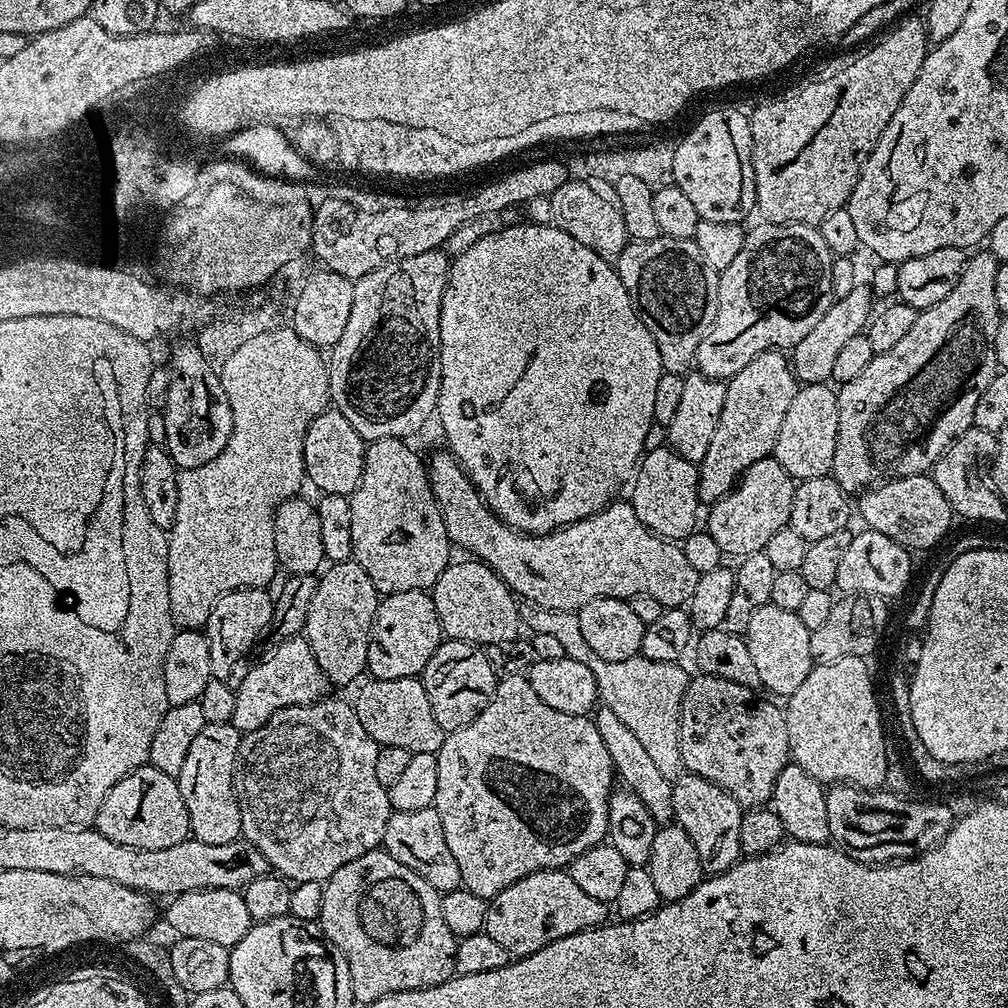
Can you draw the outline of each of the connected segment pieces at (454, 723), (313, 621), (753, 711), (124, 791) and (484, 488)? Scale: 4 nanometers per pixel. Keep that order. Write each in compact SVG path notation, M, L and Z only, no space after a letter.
M445 639L424 667L422 679L426 694L430 694L430 706L434 706L434 718L438 718L438 726L447 734L470 726L470 722L490 706L496 693L498 673L481 645Z
M355 559L341 560L331 567L316 581L304 632L329 681L333 685L348 684L351 680L359 681L359 676L368 672L372 624L376 621L382 596L377 592L370 574L366 574Z
M701 675L691 681L686 707L680 718L680 745L682 762L693 776L701 776L726 790L740 803L741 808L753 810L765 807L772 799L776 781L792 755L792 739L785 709L771 699L759 700L757 693L738 682L726 678Z
M151 763L135 768L114 785L110 794L106 794L94 821L96 831L106 838L138 850L178 846L178 842L189 839L191 826L177 777L162 774L162 770L153 768Z
M527 222L527 223L528 223L528 224L512 224L512 225L510 225L510 226L509 226L509 228L508 228L508 225L507 225L507 226L502 226L502 227L500 227L500 228L499 228L499 230L498 230L498 231L497 231L497 232L492 232L492 233L490 233L490 235L488 235L488 236L487 236L487 237L486 237L486 238L482 238L482 242L474 242L474 246L470 246L470 250L466 250L466 251L465 251L465 252L461 252L461 253L459 253L459 256L458 256L458 257L457 257L457 260L458 260L458 264L457 264L457 265L456 265L456 263L455 263L455 264L454 264L454 265L453 265L453 266L452 266L452 267L451 267L451 270L450 270L450 281L449 281L449 283L448 283L448 290L447 290L447 292L446 292L446 293L445 293L445 296L444 296L444 301L443 301L443 302L442 302L442 314L441 314L441 315L440 315L440 329L441 329L441 332L442 332L442 334L443 334L443 380L442 380L442 386L443 386L443 387L444 387L444 388L443 388L443 390L442 390L442 391L440 391L440 397L439 397L439 398L438 398L438 402L437 402L437 403L436 403L436 412L437 412L437 413L438 413L438 420L439 420L439 416L440 416L440 424L441 424L441 426L442 426L442 427L444 427L444 436L445 436L445 438L446 438L446 439L448 439L448 442L449 442L449 444L450 444L450 445L448 445L448 446L449 446L449 447L450 447L450 448L451 448L451 451L452 451L452 452L453 452L453 453L454 453L454 455L455 455L455 457L456 457L456 459L457 459L457 460L459 460L459 461L460 461L460 464L461 464L461 467L462 467L462 468L463 468L463 469L464 469L464 471L465 471L465 472L467 472L467 473L468 473L468 477L469 477L469 478L471 478L471 479L472 479L472 483L473 483L473 484L475 484L475 485L476 485L476 489L478 489L478 491L480 491L480 494L481 494L481 496L483 496L483 498L484 498L484 501L486 501L486 502L487 502L487 504L488 504L488 506L489 506L489 508L491 508L491 509L493 509L493 510L495 510L495 512L496 512L496 514L497 514L497 515L498 515L498 516L499 516L499 517L500 517L500 519L502 519L502 520L505 520L505 521L506 521L506 523L508 523L508 524L511 524L511 525L513 525L513 526L515 526L515 527L517 527L517 528L519 528L519 529L520 529L520 531L521 531L521 532L527 532L527 533L529 533L529 534L543 534L543 533L546 533L546 532L554 532L554 531L556 531L556 529L557 529L557 527L558 527L558 526L563 526L563 525L565 525L565 524L574 524L574 523L576 523L576 522L578 522L578 521L579 521L579 520L585 520L585 519L586 519L586 518L587 518L587 516L593 516L593 515L595 515L595 513L596 513L596 512L601 512L601 511L603 511L603 509L604 509L604 508L605 508L605 507L606 507L606 502L612 502L612 501L615 501L615 500L616 500L616 499L617 499L617 497L619 497L619 496L616 496L616 495L618 495L618 494L619 494L619 492L620 492L620 487L622 487L622 486L623 486L623 484L624 484L624 483L626 483L626 484L625 484L625 485L627 485L627 484L628 484L628 483L629 483L629 481L631 481L631 480L632 480L632 479L633 479L633 476L634 476L634 473L635 473L635 472L636 472L636 471L637 471L637 468L638 468L638 465L639 465L639 463L640 463L640 461L641 461L641 459L642 459L642 457L643 457L643 455L644 455L644 453L645 453L645 448L644 448L644 443L645 443L645 442L646 442L646 440L647 440L647 436L648 436L648 434L649 434L649 432L650 432L650 431L651 431L651 429L652 429L652 427L653 427L653 425L654 425L654 421L655 421L655 419L656 419L656 414L655 414L655 412L654 412L654 402L655 402L655 398L656 398L656 395L657 395L657 394L658 394L658 384L659 384L659 382L660 382L660 378L661 378L661 376L663 376L663 375L664 375L664 373L665 373L665 371L664 371L664 363L663 363L663 362L662 362L662 358L661 358L661 357L660 357L660 347L659 347L659 346L658 346L658 342L657 342L657 341L656 341L656 334L655 334L655 331L653 331L653 329L652 329L652 328L651 328L651 327L650 327L650 324L649 324L649 321L648 321L648 320L647 320L647 319L645 319L645 317L644 317L644 316L643 316L643 315L642 315L642 312L641 312L641 309L640 309L640 308L639 308L639 307L638 307L638 305L637 305L637 303L636 303L636 301L635 301L635 299L634 299L634 296L633 296L633 293L632 293L632 292L631 292L631 291L630 291L630 290L629 290L629 288L627 288L627 286L626 286L626 285L625 285L625 284L624 284L624 280L623 280L623 279L622 279L622 278L621 278L621 276L620 276L620 274L619 274L619 272L617 272L617 271L616 271L616 269L615 269L615 267L614 267L614 264L613 264L613 261L612 261L612 260L611 260L611 259L608 259L608 258L605 258L605 257L604 257L604 256L603 256L603 255L601 255L601 254L600 254L600 253L598 253L598 252L596 252L596 251L595 251L595 250L594 250L594 249L592 249L592 248L588 248L588 247L587 247L587 246L585 246L585 245L583 245L583 244L582 244L582 242L578 242L578 241L576 241L576 240L575 240L575 239L574 239L574 237L572 237L572 236L571 236L571 235L570 235L570 234L568 234L568 233L566 233L566 232L564 232L564 231L563 231L563 229L562 229L562 228L561 228L561 227L559 227L559 226L543 226L543 225L540 225L540 224L538 224L538 223L535 223L535 222Z

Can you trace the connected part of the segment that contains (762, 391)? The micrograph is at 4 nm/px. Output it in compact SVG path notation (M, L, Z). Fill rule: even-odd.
M773 350L755 356L727 385L726 406L714 434L712 450L699 465L700 498L704 502L721 500L759 460L775 453L788 411L796 398L798 377L793 361L783 351Z

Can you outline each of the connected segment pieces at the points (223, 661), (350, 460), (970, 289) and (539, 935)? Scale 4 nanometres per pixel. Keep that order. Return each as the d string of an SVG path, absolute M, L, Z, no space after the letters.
M267 587L263 588L239 588L233 592L228 592L222 598L218 598L218 602L214 606L214 610L210 614L206 625L206 635L210 642L210 658L212 666L212 675L218 680L231 681L232 671L239 666L244 660L244 655L259 642L260 636L262 637L267 633L272 615L276 610L276 601L273 593L268 593Z
M325 410L312 420L304 439L304 466L309 481L313 480L324 494L351 497L352 491L362 482L366 441L339 410Z
M995 259L980 260L969 263L963 276L954 289L954 291L942 302L935 304L933 308L925 308L920 312L918 322L914 322L914 330L906 334L898 346L894 346L888 352L877 354L870 362L870 366L858 378L843 381L839 385L838 395L840 398L840 421L841 435L840 446L836 456L836 465L832 467L831 475L835 476L836 481L845 488L846 491L853 494L863 493L873 486L879 486L885 482L898 480L901 476L923 476L931 473L931 470L942 457L947 455L948 449L960 439L961 436L967 436L970 429L977 423L980 403L984 395L996 378L996 373L1001 371L1000 359L996 353L996 339L1000 333L1000 321L1002 313L1000 302L997 296L997 273L998 264Z
M547 868L491 897L484 931L494 942L506 946L509 957L523 958L575 932L599 928L609 919L608 911L609 905L598 902L598 898L590 898L590 894L574 882L571 871Z

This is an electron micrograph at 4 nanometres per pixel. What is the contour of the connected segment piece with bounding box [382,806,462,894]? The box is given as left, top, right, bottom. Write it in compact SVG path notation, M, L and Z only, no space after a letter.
M435 806L426 810L393 811L388 819L382 848L398 858L402 866L410 866L419 876L426 878L426 882L430 882L436 892L453 892L462 885L462 870L458 870L458 861L454 854L450 854L446 833L442 830L442 818L438 818Z

